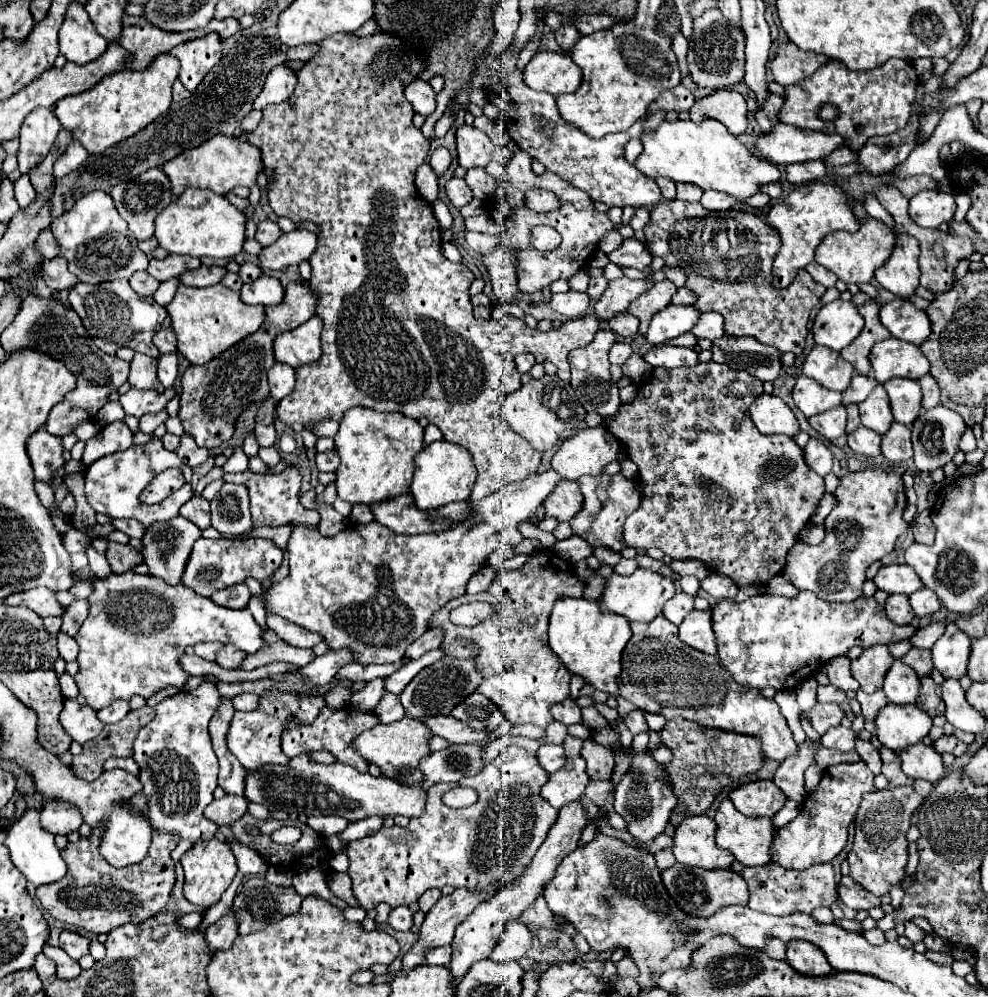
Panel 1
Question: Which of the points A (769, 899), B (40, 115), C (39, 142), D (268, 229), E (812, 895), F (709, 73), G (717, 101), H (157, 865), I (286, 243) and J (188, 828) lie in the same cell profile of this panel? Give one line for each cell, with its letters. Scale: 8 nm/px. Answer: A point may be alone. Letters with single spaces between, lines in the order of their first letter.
A E
B C
D
F
G
H
I
J

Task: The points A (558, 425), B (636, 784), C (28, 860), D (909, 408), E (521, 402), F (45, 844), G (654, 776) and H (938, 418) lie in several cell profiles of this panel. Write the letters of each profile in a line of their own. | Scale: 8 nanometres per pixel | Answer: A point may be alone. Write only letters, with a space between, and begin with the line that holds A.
A E
B G
C F
D
H

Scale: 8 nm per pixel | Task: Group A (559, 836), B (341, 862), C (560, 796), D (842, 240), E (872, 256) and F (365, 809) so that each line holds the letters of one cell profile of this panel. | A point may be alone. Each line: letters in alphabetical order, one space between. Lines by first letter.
A
B
C
D E
F

